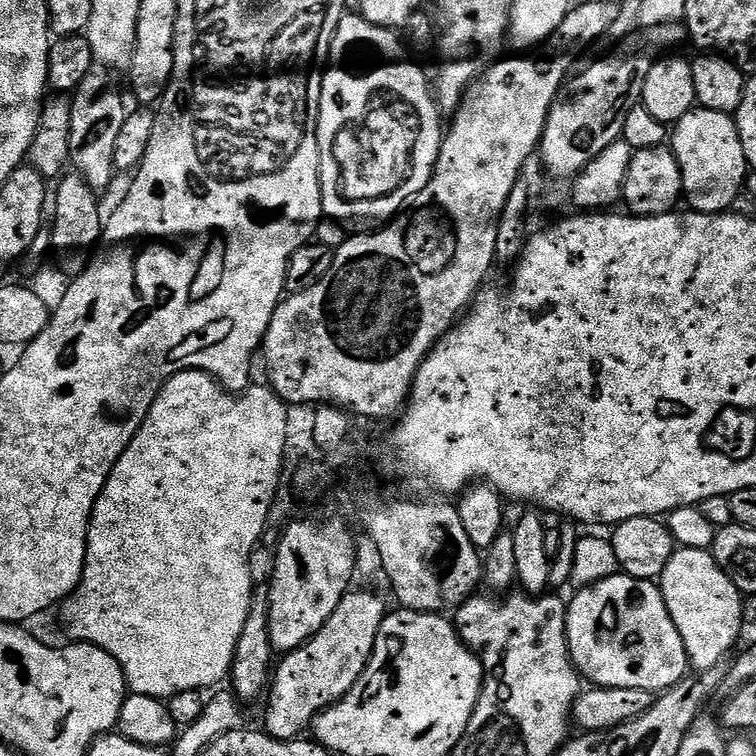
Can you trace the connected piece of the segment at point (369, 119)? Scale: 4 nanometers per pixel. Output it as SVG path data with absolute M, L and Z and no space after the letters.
M384 90L374 92L376 110L364 108L360 116L344 122L332 138L332 162L334 162L334 196L340 200L378 200L386 192L398 194L412 178L412 114L384 114Z

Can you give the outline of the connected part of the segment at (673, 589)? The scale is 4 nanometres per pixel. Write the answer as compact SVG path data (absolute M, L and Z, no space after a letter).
M677 547L670 562L666 562L666 570L658 577L658 585L670 618L686 646L689 665L702 673L710 670L710 666L725 663L724 655L737 647L740 628L745 627L742 618L744 596L734 582L730 582L722 566L718 566L711 551Z

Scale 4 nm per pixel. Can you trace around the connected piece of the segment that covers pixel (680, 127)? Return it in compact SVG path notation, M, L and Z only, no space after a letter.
M699 106L691 108L671 129L670 147L682 170L684 196L689 209L715 214L729 211L735 205L750 169L736 121L729 113Z

